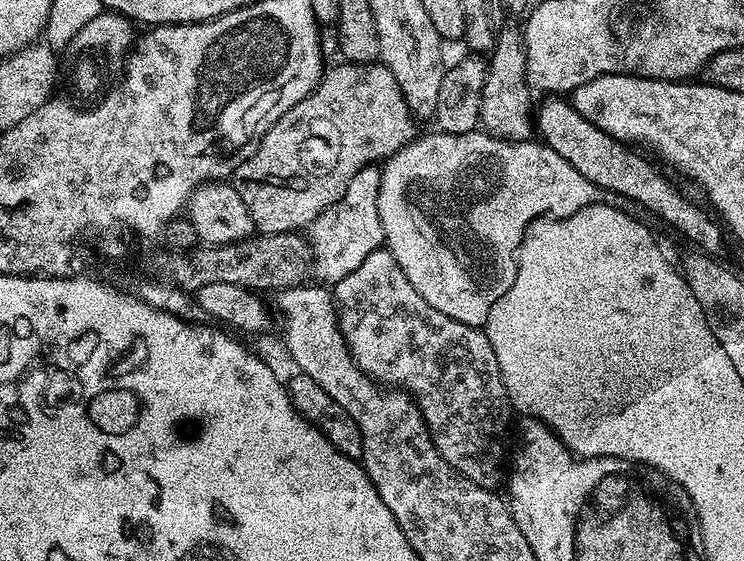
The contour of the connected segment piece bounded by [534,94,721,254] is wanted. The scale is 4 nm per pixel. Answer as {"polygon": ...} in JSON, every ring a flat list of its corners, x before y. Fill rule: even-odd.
{"polygon":[[556,94,549,95,544,99,548,100,542,101,541,104,539,101,538,107,535,109,534,128,539,139,547,144,550,150,554,150,554,154,562,154,562,158,566,158,566,162,570,162,570,166,574,166,574,170,578,170,578,174,582,174,590,183,596,185,605,193,617,192,618,195,625,196,626,199,633,200,636,204,645,204,654,215,661,216,670,227,677,228,699,251,705,254,716,254,716,251,720,248,721,225,715,215,712,215,713,217,707,216,694,201,687,200,646,157,631,152,628,149,631,147,625,141,616,140,610,134,603,132,589,117,587,120,578,109,571,108,564,101,567,99]]}

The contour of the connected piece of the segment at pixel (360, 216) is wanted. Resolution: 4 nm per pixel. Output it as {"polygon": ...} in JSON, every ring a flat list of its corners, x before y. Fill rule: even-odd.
{"polygon":[[375,163,367,164,346,186,346,194,331,204,306,228,306,235,312,245,312,263,315,275,335,282,354,270,375,248,385,243,382,222,378,218,378,190,380,189,380,168]]}

